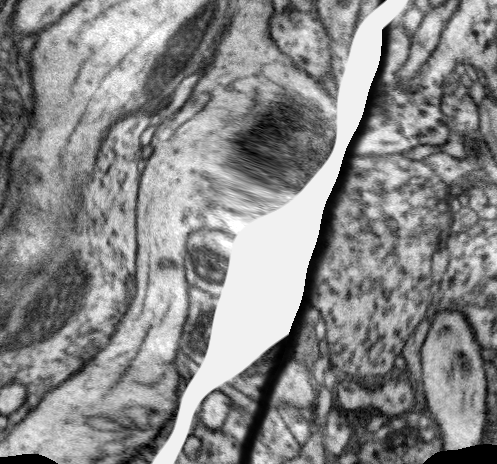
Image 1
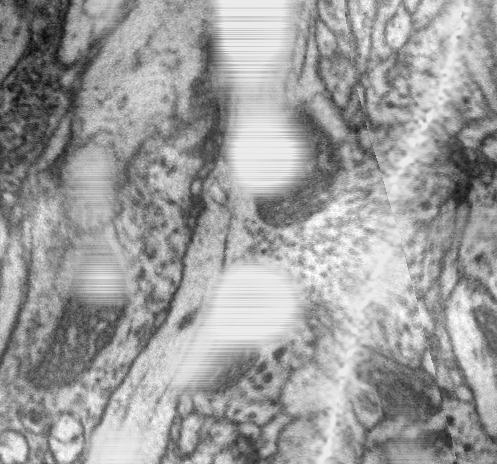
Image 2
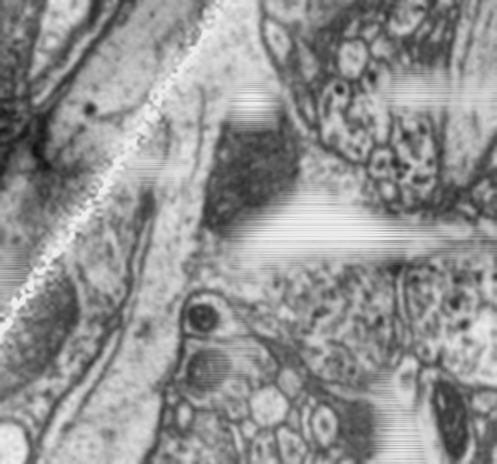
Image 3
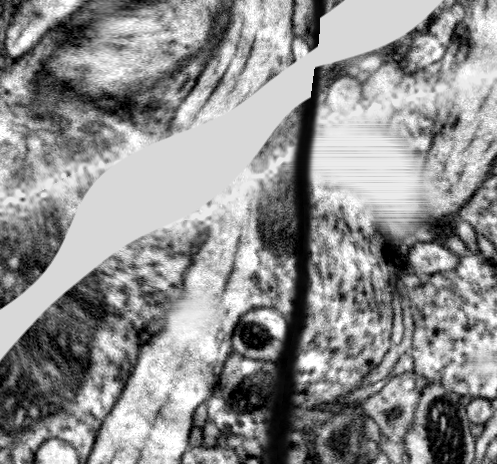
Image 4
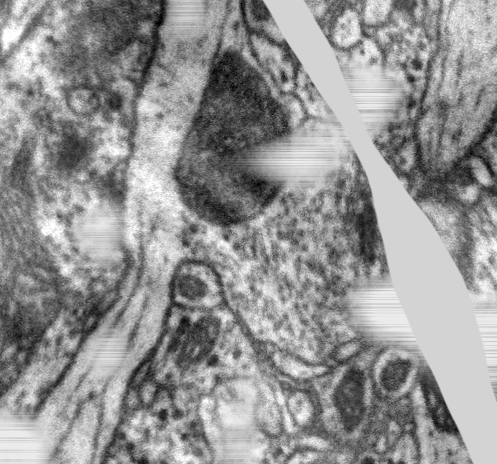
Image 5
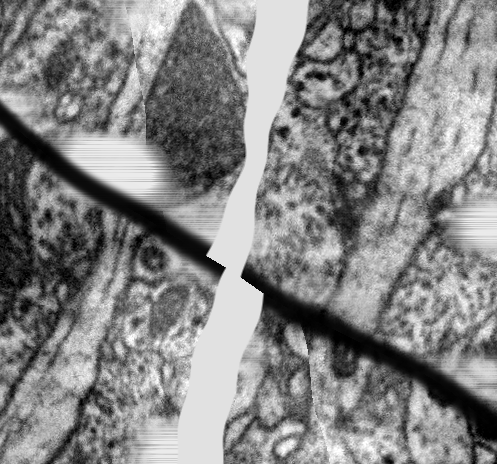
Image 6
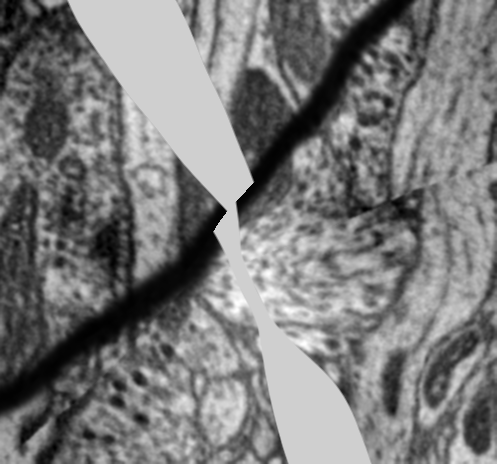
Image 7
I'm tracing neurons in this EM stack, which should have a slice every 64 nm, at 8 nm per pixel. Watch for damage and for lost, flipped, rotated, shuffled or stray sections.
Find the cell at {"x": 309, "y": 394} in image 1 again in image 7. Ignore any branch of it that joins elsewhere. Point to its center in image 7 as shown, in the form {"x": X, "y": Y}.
{"x": 222, "y": 415}

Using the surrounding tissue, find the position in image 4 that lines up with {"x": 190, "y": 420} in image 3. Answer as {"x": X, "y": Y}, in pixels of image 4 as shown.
{"x": 214, "y": 449}

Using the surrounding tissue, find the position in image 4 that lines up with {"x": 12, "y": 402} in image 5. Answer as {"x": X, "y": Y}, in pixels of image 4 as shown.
{"x": 83, "y": 410}

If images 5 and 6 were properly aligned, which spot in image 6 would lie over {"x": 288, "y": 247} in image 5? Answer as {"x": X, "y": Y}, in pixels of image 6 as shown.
{"x": 261, "y": 229}

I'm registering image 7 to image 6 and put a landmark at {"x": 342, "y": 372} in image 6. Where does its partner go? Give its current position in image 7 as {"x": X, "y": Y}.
{"x": 391, "y": 415}

